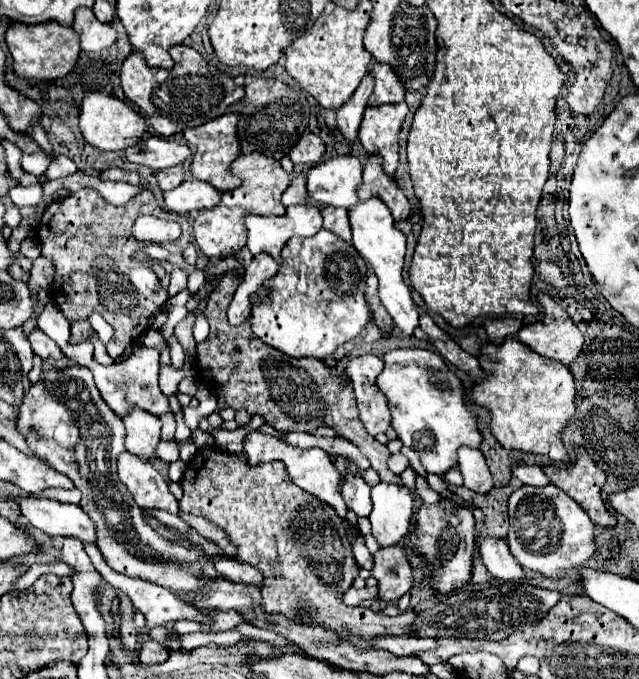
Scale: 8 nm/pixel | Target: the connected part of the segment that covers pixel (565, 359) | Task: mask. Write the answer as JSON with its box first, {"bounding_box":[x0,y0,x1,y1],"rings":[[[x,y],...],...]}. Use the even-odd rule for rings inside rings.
{"bounding_box":[518,294,584,366],"rings":[[[540,294],[538,302],[544,308],[542,322],[522,326],[518,340],[554,362],[562,362],[566,366],[572,364],[584,346],[582,332],[576,328],[566,310],[550,296]]]}

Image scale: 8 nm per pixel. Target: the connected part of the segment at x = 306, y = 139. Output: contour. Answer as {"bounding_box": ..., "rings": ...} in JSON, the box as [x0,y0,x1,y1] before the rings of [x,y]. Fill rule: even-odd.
{"bounding_box":[290,132,326,166],"rings":[[[306,132],[298,140],[298,144],[292,148],[290,158],[292,158],[294,164],[310,164],[310,166],[314,166],[314,164],[320,164],[324,152],[326,152],[324,142],[316,134]]]}

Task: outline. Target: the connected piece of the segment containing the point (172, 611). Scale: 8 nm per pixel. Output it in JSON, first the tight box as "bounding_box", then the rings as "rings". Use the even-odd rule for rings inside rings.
{"bounding_box":[84,543,212,641],"rings":[[[84,543],[84,550],[90,557],[95,569],[102,574],[102,578],[104,578],[110,586],[114,586],[114,588],[122,590],[124,594],[128,594],[128,596],[130,596],[130,600],[134,602],[134,606],[136,606],[136,608],[144,614],[144,618],[146,618],[146,625],[143,633],[141,634],[143,641],[149,639],[149,633],[154,626],[162,626],[162,624],[166,624],[166,622],[170,622],[170,620],[172,620],[172,622],[174,622],[174,620],[184,619],[196,622],[209,622],[212,620],[208,615],[194,608],[194,606],[188,606],[188,604],[184,604],[182,600],[178,600],[178,598],[176,598],[172,592],[168,592],[166,588],[154,586],[154,584],[150,584],[150,582],[146,582],[146,580],[130,578],[130,576],[124,576],[124,574],[120,574],[120,572],[112,570],[112,568],[106,564],[106,561],[104,560],[102,554],[100,554],[100,551],[95,543]]]}

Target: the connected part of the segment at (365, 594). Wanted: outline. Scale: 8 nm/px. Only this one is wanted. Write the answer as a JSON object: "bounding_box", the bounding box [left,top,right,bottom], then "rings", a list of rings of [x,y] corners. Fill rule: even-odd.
{"bounding_box":[344,586,378,606],"rings":[[[354,586],[348,588],[344,592],[344,604],[350,604],[350,606],[360,606],[368,600],[376,600],[378,598],[378,590],[376,588],[362,588],[362,590],[356,590]]]}

